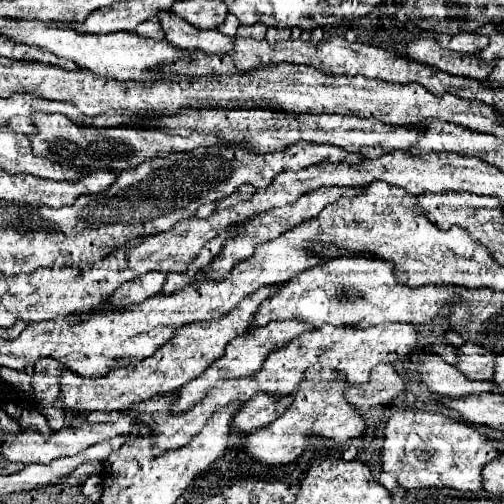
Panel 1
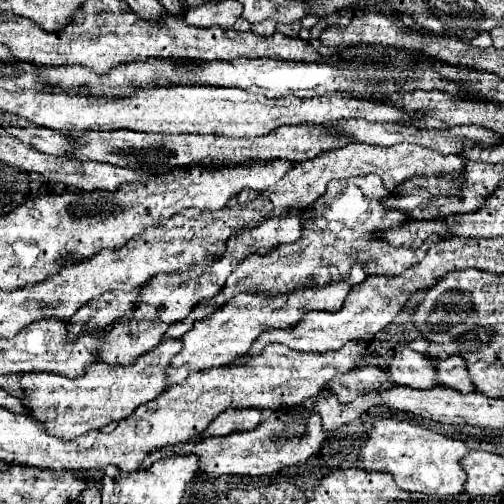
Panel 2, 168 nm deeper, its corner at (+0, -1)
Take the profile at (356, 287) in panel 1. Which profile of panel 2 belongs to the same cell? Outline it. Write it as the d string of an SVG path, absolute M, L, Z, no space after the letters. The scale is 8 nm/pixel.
M354 264L352 268L352 276L348 280L342 280L338 276L338 272L334 270L334 266L330 268L332 276L334 276L334 282L330 282L328 286L304 286L304 288L298 288L290 294L282 294L282 296L276 296L276 298L268 298L268 296L262 296L262 294L246 294L246 292L240 292L236 294L226 306L222 306L220 310L216 310L210 318L206 320L200 320L194 324L194 328L190 332L186 332L182 336L182 350L174 356L174 360L168 364L168 370L166 370L166 384L172 386L172 384L180 384L184 382L184 378L188 378L188 374L192 372L200 372L204 368L212 368L212 366L226 366L228 362L232 362L234 358L238 356L244 356L252 342L266 330L276 330L276 328L292 328L296 322L300 322L300 318L306 314L306 312L312 312L312 310L320 310L320 312L336 312L340 310L342 302L346 300L348 292L364 282L364 278L368 276L364 272L364 266L362 264Z

